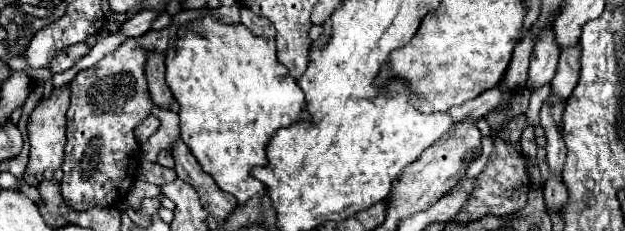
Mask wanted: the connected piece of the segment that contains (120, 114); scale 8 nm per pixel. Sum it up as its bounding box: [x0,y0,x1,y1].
[63,27,179,211]

